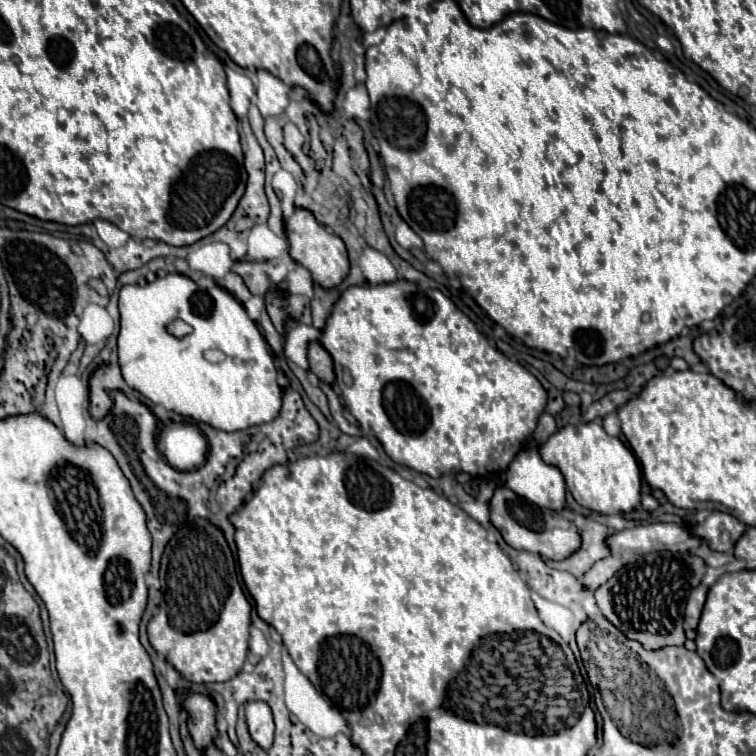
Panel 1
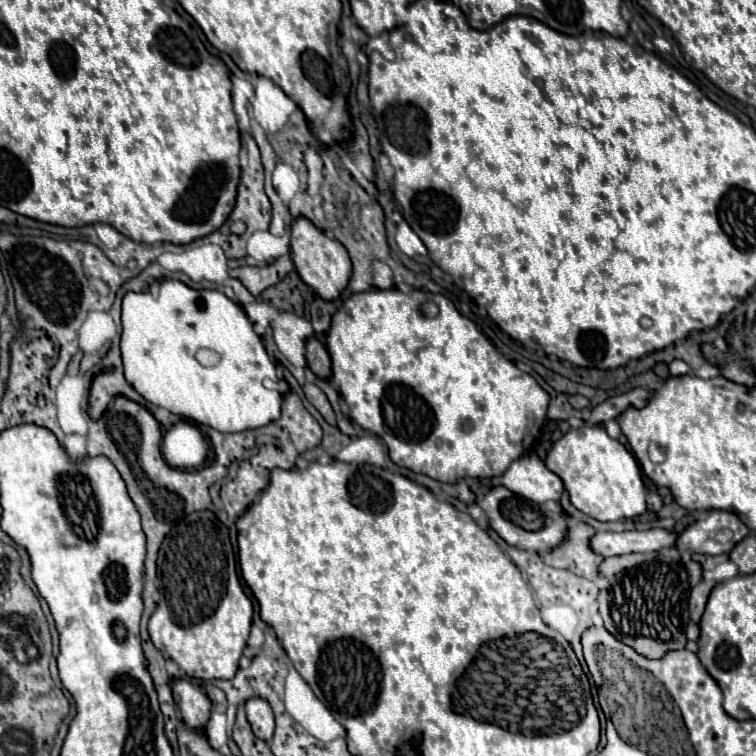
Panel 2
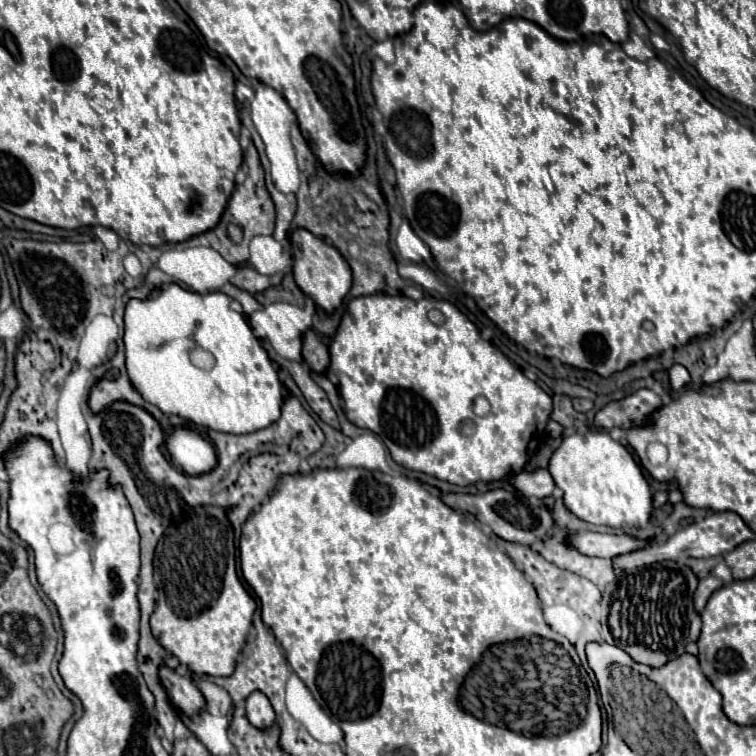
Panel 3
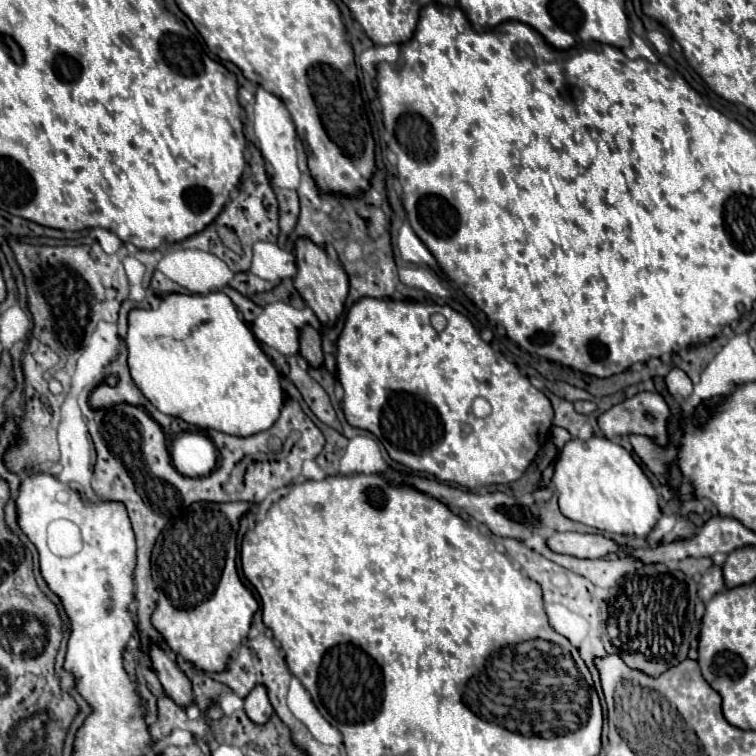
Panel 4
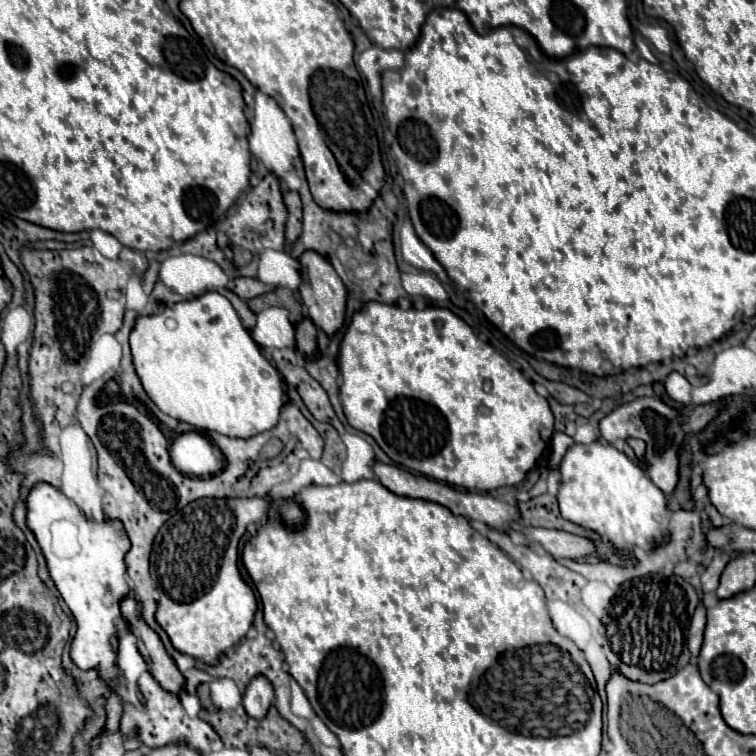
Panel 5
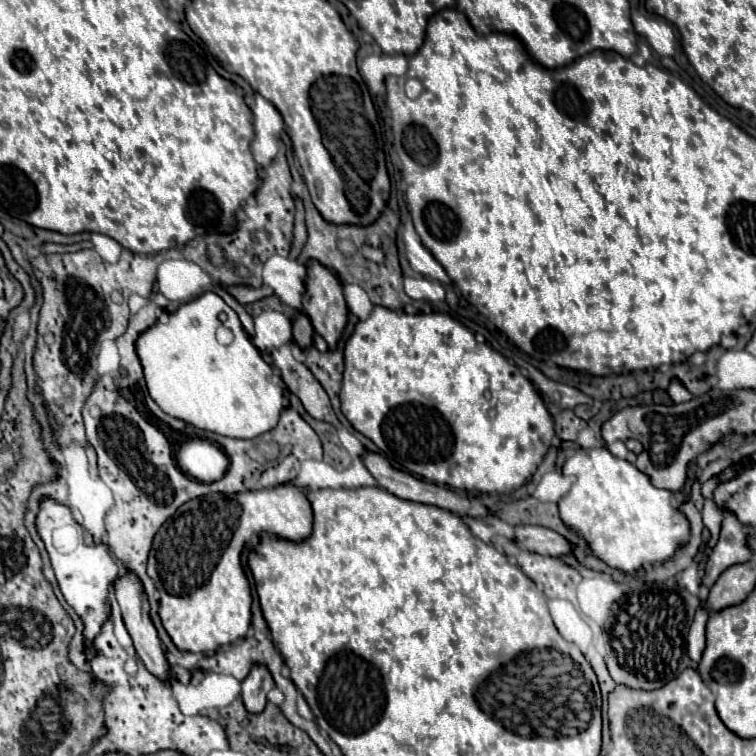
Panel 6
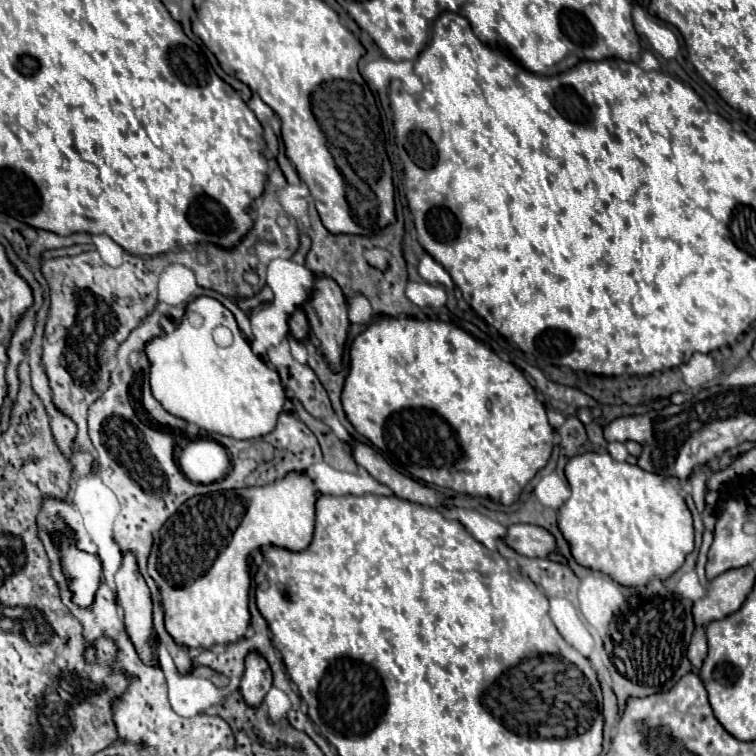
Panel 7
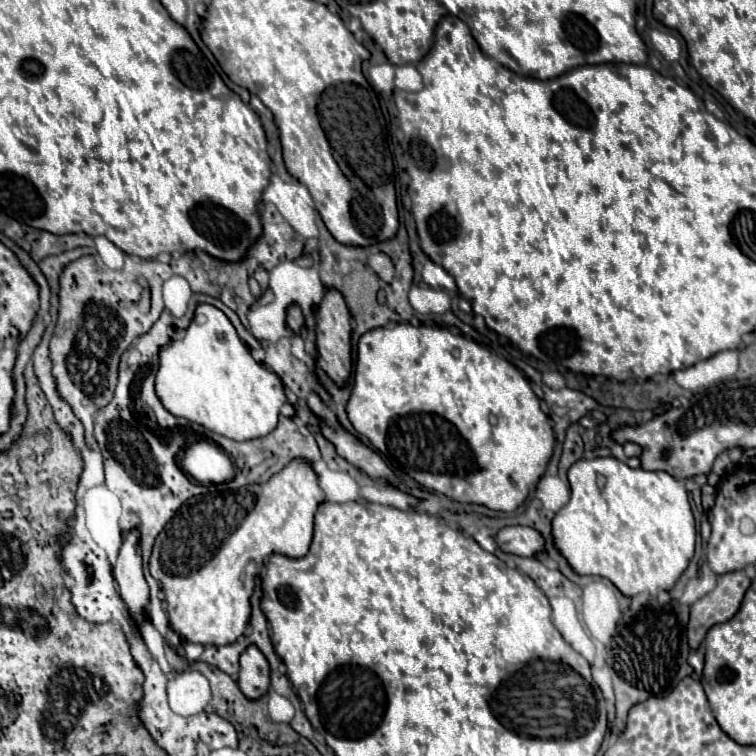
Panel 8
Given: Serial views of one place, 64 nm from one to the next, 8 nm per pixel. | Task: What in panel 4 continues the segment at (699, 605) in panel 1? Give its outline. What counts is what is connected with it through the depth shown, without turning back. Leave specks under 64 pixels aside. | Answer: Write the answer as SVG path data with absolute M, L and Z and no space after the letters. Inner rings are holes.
M712 564L712 568L702 576L698 584L698 596L700 600L710 600L714 594L724 590L724 580L722 580L722 566Z

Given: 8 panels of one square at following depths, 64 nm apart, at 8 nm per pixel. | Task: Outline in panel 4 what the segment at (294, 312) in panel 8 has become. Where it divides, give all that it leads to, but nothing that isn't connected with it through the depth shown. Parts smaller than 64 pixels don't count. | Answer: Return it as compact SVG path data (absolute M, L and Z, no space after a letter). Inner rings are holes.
M310 324L302 326L302 330L300 330L300 354L310 366L314 366L314 368L322 366L320 334Z

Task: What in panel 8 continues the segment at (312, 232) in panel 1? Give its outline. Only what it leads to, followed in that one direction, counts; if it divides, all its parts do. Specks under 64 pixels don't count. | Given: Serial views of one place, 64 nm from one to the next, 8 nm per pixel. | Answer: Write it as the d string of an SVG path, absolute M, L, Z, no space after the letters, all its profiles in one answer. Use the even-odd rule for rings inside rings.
M326 290L322 304L314 312L314 318L316 318L316 338L318 338L316 348L318 348L320 358L324 360L324 372L334 380L334 384L338 388L344 388L348 384L348 378L352 372L352 342L350 342L352 326L350 326L348 306L346 306L344 298L340 296L340 292Z

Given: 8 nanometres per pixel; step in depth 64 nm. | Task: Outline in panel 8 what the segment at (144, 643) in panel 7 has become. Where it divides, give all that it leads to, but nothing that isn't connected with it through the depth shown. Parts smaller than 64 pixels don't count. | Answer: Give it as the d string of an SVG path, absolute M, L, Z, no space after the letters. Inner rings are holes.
M138 528L130 530L122 540L120 554L114 564L114 580L120 588L126 606L134 614L134 622L138 624L146 616L148 608L148 584L142 574L142 550Z

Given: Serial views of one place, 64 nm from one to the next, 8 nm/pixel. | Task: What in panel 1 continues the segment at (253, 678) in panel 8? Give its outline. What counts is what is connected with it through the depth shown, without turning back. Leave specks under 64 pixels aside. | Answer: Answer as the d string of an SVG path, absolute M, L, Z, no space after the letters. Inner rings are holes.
M260 700L248 702L246 704L246 722L248 722L248 730L254 738L254 742L260 744L264 750L268 750L274 740L274 720L272 720L270 706Z

